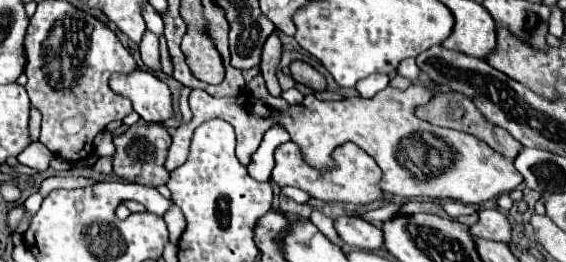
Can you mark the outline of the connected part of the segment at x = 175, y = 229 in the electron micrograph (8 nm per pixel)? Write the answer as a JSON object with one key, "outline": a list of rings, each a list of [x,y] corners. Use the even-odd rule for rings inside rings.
{"outline":[[[172,205],[172,209],[168,209],[168,213],[164,215],[164,221],[166,221],[168,229],[170,229],[170,243],[176,245],[180,235],[184,233],[184,227],[186,227],[186,219],[184,219],[182,211],[176,205]]]}

